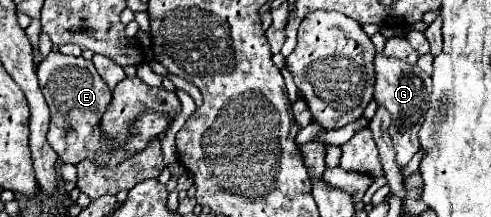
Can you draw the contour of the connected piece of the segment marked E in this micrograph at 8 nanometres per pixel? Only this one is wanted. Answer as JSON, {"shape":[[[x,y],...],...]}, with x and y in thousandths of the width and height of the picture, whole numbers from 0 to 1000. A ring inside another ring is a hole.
{"shape":[[[104,235],[75,309],[75,364],[84,429],[104,512],[104,576],[96,613],[100,668],[120,714],[124,751],[157,760],[169,733],[193,742],[202,770],[238,770],[267,714],[291,696],[328,604],[340,585],[340,539],[332,521],[291,521],[279,539],[275,576],[267,576],[267,631],[259,668],[234,668],[226,641],[210,631],[206,539],[226,475],[226,410],[206,364],[185,281],[169,263],[136,263],[120,235]]]}

